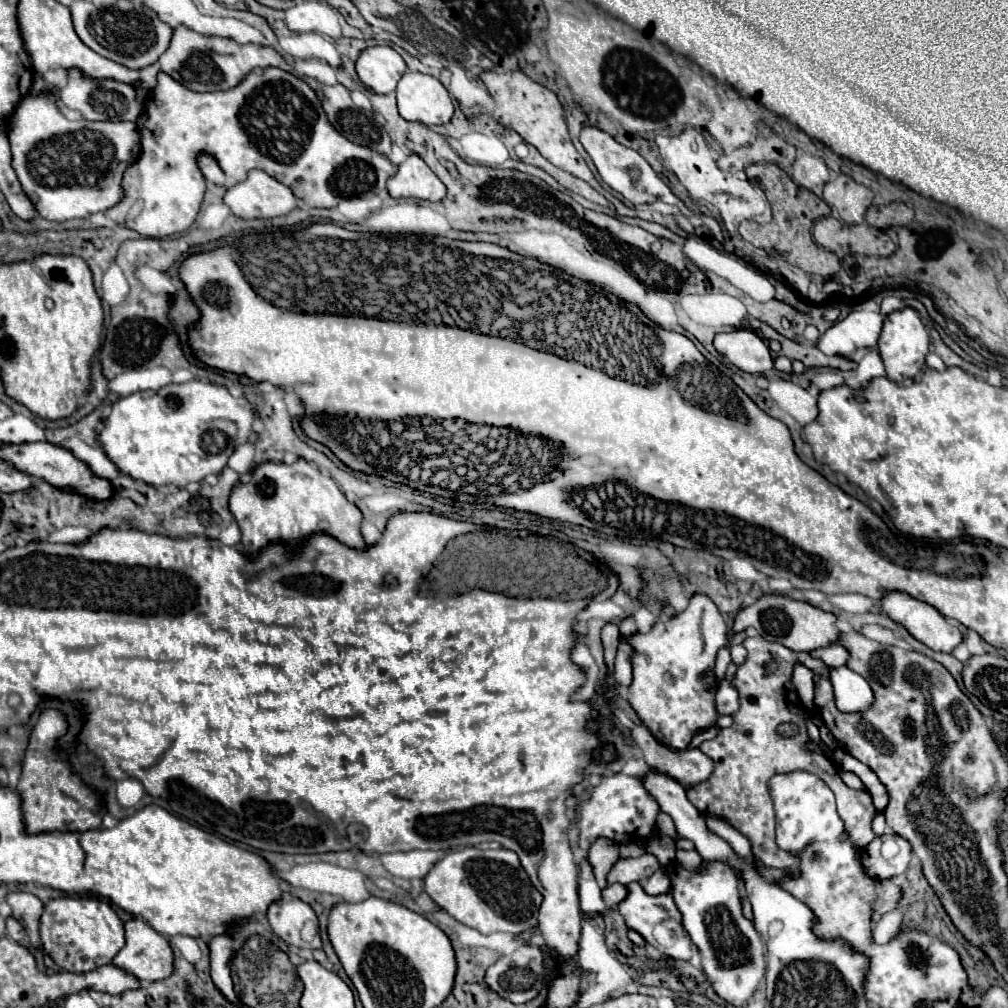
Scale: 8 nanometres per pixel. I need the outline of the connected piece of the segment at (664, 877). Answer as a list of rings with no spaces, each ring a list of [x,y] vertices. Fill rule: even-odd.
[[[659,868],[651,878],[647,878],[643,882],[643,890],[647,894],[663,894],[671,888],[671,880],[669,880],[669,874],[665,868]]]

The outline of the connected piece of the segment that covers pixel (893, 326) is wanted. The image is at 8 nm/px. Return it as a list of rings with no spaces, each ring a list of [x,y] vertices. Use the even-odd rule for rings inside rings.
[[[913,308],[891,312],[883,322],[883,332],[881,332],[879,344],[877,344],[885,370],[887,370],[887,378],[891,378],[893,382],[903,382],[905,378],[913,380],[919,372],[923,372],[927,368],[925,356],[929,352],[929,344],[931,344],[929,332]]]

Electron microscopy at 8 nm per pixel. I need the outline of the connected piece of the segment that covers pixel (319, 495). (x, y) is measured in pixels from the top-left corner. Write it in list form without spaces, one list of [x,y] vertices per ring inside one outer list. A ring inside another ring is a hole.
[[[299,460],[293,466],[265,462],[249,484],[237,484],[229,498],[229,510],[241,528],[243,554],[255,558],[267,544],[283,542],[285,546],[299,544],[311,534],[329,534],[349,548],[363,550],[365,540],[359,532],[361,510],[351,504],[337,488],[333,478],[323,476],[317,468]]]

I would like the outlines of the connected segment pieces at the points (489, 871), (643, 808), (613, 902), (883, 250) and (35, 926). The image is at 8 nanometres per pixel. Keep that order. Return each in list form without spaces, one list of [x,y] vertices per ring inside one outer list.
[[[467,846],[463,850],[449,852],[441,860],[433,864],[433,868],[423,878],[425,892],[457,922],[479,930],[481,934],[493,934],[493,932],[509,932],[509,934],[521,934],[525,930],[531,930],[537,926],[537,914],[539,904],[543,902],[543,896],[531,880],[527,878],[527,872],[519,864],[519,856],[511,850],[499,848],[499,850],[479,850],[473,846]]]
[[[615,774],[609,778],[603,778],[599,786],[591,790],[591,796],[587,802],[579,808],[579,846],[583,850],[589,850],[589,846],[595,842],[595,838],[605,836],[613,840],[615,844],[627,844],[627,842],[647,842],[657,832],[657,814],[661,812],[655,798],[645,790],[641,778]]]
[[[609,884],[601,890],[601,896],[605,900],[605,912],[617,908],[617,904],[627,896],[627,886],[623,884]]]
[[[867,224],[853,226],[853,250],[857,254],[865,256],[891,256],[895,252],[895,242],[877,228],[871,228]]]
[[[9,892],[5,896],[5,902],[13,908],[13,918],[25,926],[29,942],[35,948],[41,948],[39,918],[43,914],[43,902],[29,892]]]

